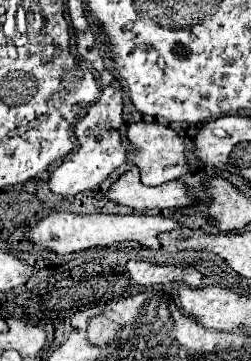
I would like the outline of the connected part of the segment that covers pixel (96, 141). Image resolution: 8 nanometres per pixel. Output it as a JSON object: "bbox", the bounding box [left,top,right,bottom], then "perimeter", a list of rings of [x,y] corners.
{"bbox":[49,84,127,196],"perimeter":[[[109,84],[103,88],[101,98],[89,108],[87,116],[75,126],[75,136],[79,140],[79,150],[65,160],[57,170],[53,170],[49,184],[55,194],[67,196],[67,194],[77,194],[83,190],[91,190],[99,186],[103,180],[109,178],[109,174],[119,168],[121,164],[127,162],[127,148],[121,144],[121,86],[119,84]]]}

